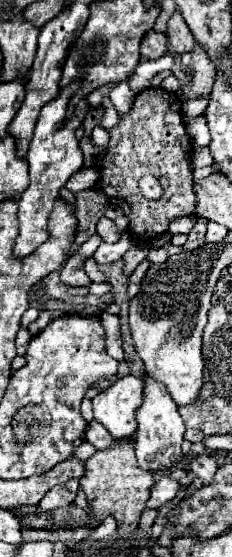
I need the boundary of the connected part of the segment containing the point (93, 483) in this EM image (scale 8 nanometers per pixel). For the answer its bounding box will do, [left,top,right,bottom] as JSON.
[80,440,154,526]

